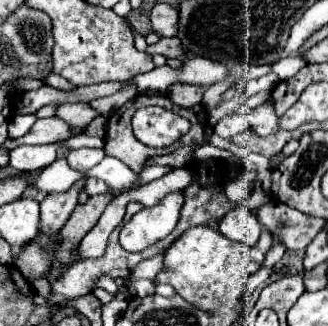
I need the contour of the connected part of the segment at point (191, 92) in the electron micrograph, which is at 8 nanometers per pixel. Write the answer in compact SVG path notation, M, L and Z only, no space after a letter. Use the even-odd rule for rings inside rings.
M177 83L177 85L171 87L169 97L179 107L193 107L193 105L203 101L203 87L201 85L183 85L183 83Z

